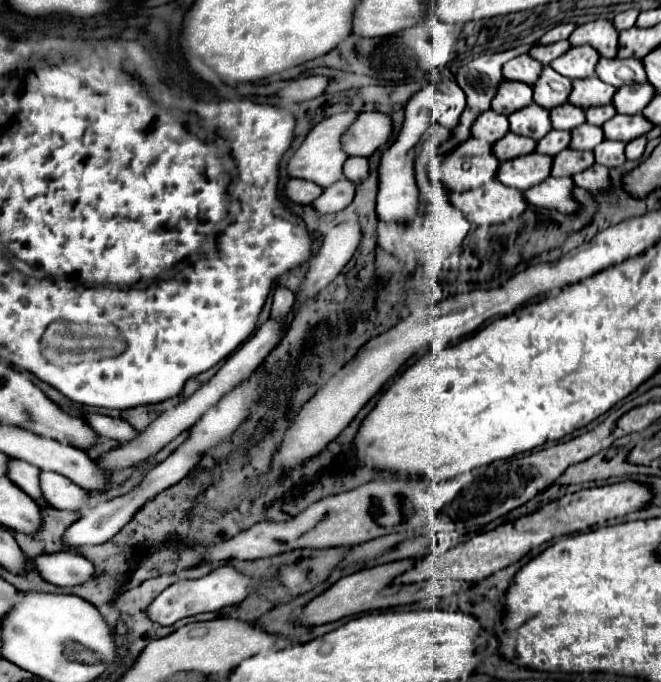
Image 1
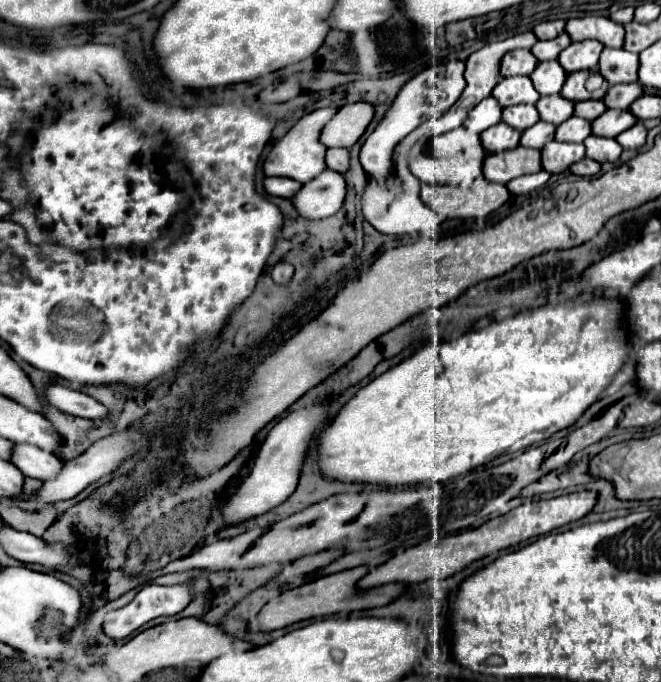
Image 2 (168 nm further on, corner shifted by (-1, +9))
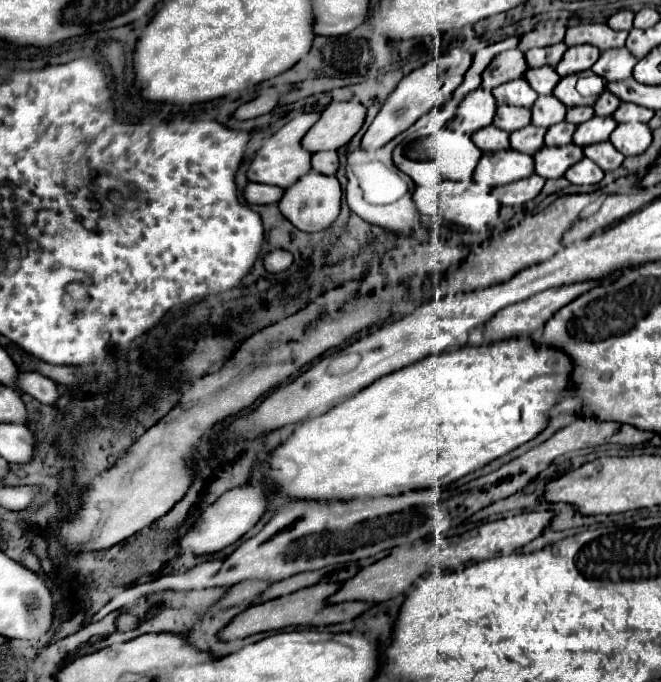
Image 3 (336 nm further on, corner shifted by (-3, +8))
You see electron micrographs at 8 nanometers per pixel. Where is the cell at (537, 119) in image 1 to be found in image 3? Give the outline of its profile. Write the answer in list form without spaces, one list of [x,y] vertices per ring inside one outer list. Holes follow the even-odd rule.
[[[498,106],[498,112],[494,116],[494,126],[506,132],[520,130],[528,126],[530,122],[532,122],[532,112],[526,108],[518,108],[518,106]]]

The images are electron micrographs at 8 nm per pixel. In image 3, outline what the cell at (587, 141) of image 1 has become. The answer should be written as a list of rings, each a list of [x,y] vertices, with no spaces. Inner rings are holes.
[[[558,122],[548,128],[546,132],[546,146],[564,146],[572,142],[572,136],[576,132],[576,126],[570,122]]]

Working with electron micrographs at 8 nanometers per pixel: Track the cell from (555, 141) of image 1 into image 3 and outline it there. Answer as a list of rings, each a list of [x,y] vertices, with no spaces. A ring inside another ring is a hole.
[[[530,124],[530,126],[510,134],[510,146],[514,150],[520,150],[520,152],[532,156],[544,146],[544,134],[546,134],[546,128]]]

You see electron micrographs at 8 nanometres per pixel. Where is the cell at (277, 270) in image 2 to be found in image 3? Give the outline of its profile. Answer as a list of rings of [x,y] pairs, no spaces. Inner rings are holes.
[[[272,250],[266,258],[264,258],[264,268],[272,274],[278,274],[278,272],[284,272],[290,268],[292,264],[292,254],[286,252],[286,250]]]

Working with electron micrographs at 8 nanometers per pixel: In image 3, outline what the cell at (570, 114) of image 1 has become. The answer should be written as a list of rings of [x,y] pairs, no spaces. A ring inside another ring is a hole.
[[[538,96],[538,102],[532,106],[532,124],[550,128],[566,118],[566,106],[556,96]]]

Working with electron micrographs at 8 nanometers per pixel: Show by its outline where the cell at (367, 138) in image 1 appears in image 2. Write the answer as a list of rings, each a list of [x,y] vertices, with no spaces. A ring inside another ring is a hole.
[[[350,103],[336,111],[336,115],[324,125],[320,143],[326,147],[350,147],[354,145],[374,117],[370,103]]]

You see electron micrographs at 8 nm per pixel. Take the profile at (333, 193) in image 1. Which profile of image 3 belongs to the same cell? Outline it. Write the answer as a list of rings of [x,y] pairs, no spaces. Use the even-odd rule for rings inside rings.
[[[318,172],[306,174],[302,180],[298,180],[294,186],[286,188],[282,200],[278,202],[280,212],[298,228],[304,232],[320,232],[328,228],[340,214],[340,200],[342,200],[342,188],[336,176],[324,176]]]

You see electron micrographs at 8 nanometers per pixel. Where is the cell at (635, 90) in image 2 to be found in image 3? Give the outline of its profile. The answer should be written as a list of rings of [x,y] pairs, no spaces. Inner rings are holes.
[[[604,90],[604,92],[600,94],[600,98],[596,100],[596,104],[594,104],[594,112],[596,112],[598,116],[612,116],[620,104],[622,104],[622,100],[620,100],[614,92]]]

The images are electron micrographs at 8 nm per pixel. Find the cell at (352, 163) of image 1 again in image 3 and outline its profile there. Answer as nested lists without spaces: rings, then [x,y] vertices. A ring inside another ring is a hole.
[[[316,152],[312,154],[312,170],[318,174],[332,176],[336,174],[340,162],[338,162],[338,152]]]

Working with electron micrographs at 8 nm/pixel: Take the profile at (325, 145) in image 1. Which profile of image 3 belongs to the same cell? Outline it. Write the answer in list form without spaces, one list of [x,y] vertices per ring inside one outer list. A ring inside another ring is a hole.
[[[318,112],[300,114],[294,120],[290,120],[286,126],[282,126],[274,136],[270,136],[264,146],[258,150],[254,162],[248,168],[248,180],[250,182],[262,182],[262,184],[274,184],[280,188],[290,188],[296,180],[300,180],[304,174],[312,170],[310,158],[312,154],[302,148],[302,136],[318,122]]]

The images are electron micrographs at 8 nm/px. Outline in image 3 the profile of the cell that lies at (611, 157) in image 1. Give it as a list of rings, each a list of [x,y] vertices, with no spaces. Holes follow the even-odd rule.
[[[610,142],[584,146],[584,156],[590,158],[592,162],[596,162],[604,172],[616,170],[624,162],[624,156]]]

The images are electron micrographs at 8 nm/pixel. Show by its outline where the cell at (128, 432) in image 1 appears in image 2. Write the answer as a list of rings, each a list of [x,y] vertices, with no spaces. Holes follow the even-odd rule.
[[[58,383],[50,385],[46,389],[46,401],[64,411],[64,413],[70,413],[70,415],[76,415],[76,417],[86,417],[86,419],[104,419],[108,415],[106,407],[100,405],[96,399],[92,399],[90,395],[86,393],[80,393],[80,391],[74,391],[74,389],[68,389],[68,387],[62,387]]]

